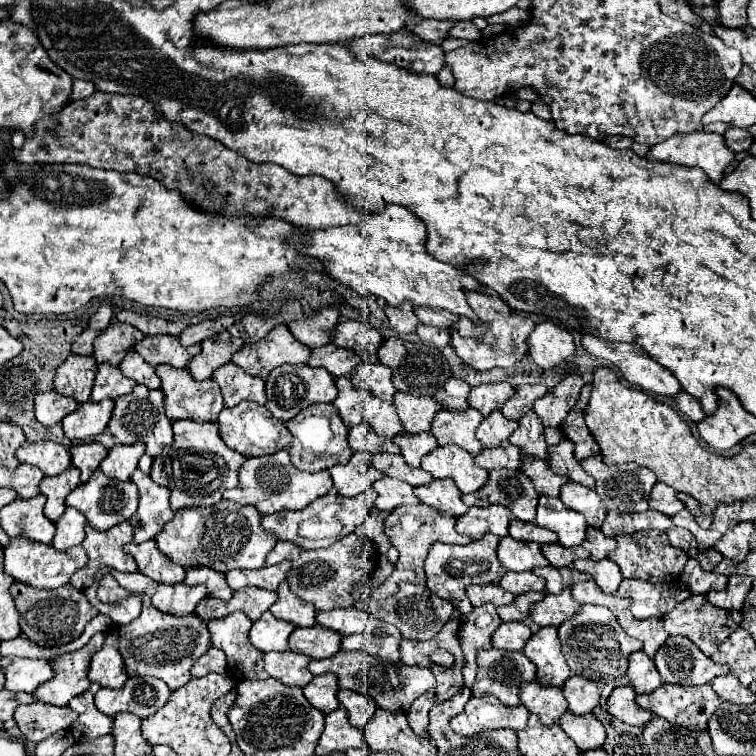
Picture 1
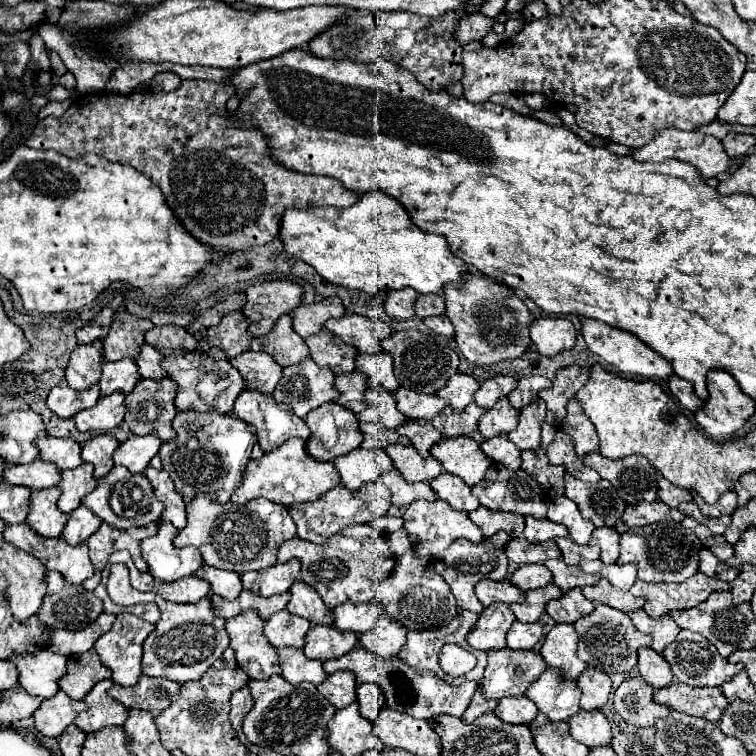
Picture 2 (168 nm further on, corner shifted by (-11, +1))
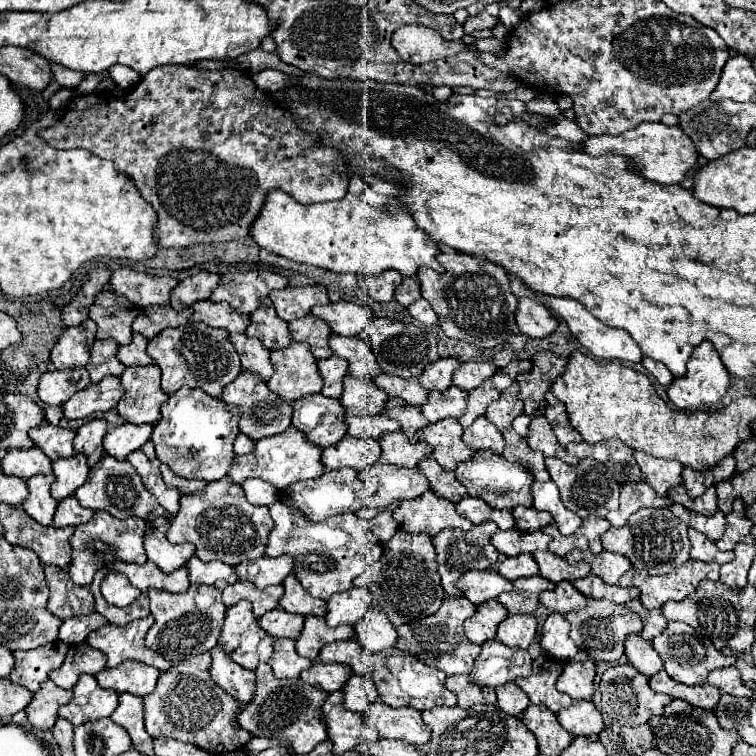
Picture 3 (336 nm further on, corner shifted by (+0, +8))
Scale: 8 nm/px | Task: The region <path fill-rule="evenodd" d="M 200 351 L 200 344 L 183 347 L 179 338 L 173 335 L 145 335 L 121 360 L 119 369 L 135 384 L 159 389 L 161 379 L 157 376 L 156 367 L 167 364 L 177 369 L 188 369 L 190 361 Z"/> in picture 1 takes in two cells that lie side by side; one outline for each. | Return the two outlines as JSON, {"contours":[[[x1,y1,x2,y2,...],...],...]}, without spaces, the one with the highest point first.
{"contours":[[[145,335,136,343,134,351,151,367,170,365,177,369,188,369,190,361,201,351,201,345,183,347,173,335]],[[131,350,119,364,119,369,135,384,145,385,149,389,159,389,161,379,157,376,156,367,151,367,136,351]]]}

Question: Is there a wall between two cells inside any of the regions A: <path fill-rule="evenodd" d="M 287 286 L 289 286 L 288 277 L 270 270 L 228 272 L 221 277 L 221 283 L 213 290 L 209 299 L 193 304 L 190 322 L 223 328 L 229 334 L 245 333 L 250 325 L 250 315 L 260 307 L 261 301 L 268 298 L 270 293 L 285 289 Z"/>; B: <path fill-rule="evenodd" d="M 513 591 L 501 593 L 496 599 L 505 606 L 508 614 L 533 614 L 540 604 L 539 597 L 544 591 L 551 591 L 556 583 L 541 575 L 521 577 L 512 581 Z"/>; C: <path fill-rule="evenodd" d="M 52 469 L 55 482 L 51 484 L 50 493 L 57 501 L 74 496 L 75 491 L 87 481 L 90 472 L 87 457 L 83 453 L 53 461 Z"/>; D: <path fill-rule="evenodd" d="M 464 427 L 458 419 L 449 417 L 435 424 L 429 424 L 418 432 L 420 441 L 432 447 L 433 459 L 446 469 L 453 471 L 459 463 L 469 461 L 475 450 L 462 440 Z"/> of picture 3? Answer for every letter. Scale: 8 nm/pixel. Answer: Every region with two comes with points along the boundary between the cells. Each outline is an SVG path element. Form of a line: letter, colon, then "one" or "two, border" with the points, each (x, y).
A: two, border (209, 299), (225, 301), (241, 314), (249, 316)
B: one
C: one
D: one

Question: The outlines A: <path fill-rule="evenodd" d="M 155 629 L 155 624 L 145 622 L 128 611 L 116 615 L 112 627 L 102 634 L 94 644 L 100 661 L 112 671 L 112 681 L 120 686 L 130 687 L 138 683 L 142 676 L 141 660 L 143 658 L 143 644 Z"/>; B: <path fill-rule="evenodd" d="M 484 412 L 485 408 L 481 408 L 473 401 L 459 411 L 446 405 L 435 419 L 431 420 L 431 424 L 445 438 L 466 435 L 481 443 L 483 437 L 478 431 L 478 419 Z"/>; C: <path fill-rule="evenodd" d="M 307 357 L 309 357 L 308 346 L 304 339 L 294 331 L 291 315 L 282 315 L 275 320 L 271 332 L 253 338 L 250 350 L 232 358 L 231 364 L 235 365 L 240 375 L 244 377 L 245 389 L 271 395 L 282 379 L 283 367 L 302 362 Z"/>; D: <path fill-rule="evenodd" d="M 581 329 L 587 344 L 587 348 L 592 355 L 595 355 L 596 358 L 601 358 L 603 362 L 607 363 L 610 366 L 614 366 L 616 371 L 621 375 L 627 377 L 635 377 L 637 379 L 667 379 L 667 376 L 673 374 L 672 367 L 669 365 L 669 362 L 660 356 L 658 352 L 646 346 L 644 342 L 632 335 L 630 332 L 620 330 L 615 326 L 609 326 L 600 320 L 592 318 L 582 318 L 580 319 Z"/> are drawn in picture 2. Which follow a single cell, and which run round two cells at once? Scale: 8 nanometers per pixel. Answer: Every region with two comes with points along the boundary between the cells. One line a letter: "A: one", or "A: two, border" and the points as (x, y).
A: one
B: one
C: two, border (250, 350), (266, 351), (283, 366)
D: one

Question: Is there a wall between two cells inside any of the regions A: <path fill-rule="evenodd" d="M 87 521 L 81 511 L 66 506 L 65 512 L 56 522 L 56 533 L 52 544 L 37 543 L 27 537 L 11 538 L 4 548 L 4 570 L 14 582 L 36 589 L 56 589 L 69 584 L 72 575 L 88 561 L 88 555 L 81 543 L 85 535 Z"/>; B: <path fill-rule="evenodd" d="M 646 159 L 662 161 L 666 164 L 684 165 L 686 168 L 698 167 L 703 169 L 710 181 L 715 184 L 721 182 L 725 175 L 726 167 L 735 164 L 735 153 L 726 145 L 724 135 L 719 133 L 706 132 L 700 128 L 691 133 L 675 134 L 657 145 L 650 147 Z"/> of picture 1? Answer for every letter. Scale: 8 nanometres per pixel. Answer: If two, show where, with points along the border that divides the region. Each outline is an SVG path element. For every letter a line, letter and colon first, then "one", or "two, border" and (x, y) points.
A: two, border (52, 543), (58, 550), (64, 550), (76, 544), (80, 545)
B: one

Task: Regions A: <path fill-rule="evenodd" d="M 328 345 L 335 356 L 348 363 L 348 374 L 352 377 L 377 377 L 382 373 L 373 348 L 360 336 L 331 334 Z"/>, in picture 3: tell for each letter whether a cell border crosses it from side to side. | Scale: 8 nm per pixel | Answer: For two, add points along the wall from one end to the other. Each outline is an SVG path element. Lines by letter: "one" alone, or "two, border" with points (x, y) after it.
A: one

